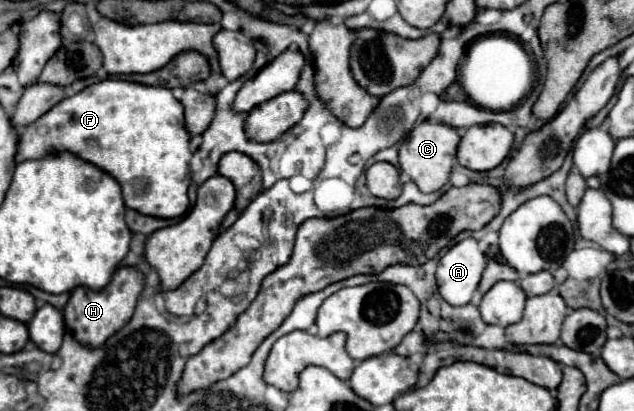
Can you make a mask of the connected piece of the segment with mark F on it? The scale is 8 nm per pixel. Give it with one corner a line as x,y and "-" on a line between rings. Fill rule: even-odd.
104,79
72,97
64,98
64,101
44,113
36,123
26,127
26,131
20,135
16,161
22,163
26,159
42,159
44,155
56,151
70,151
110,173
122,185
124,203
130,209
162,219
182,217
190,210
190,133
184,127
184,107
168,87
150,87
132,81
-
138,185
144,185
144,189
138,191

